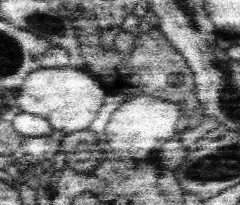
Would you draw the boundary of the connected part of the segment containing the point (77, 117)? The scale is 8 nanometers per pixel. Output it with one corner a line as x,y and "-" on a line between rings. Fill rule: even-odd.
39,66
25,76
18,88
17,102
23,113
46,118
54,130
65,134
87,130
98,115
106,97
100,83
85,71
71,66

